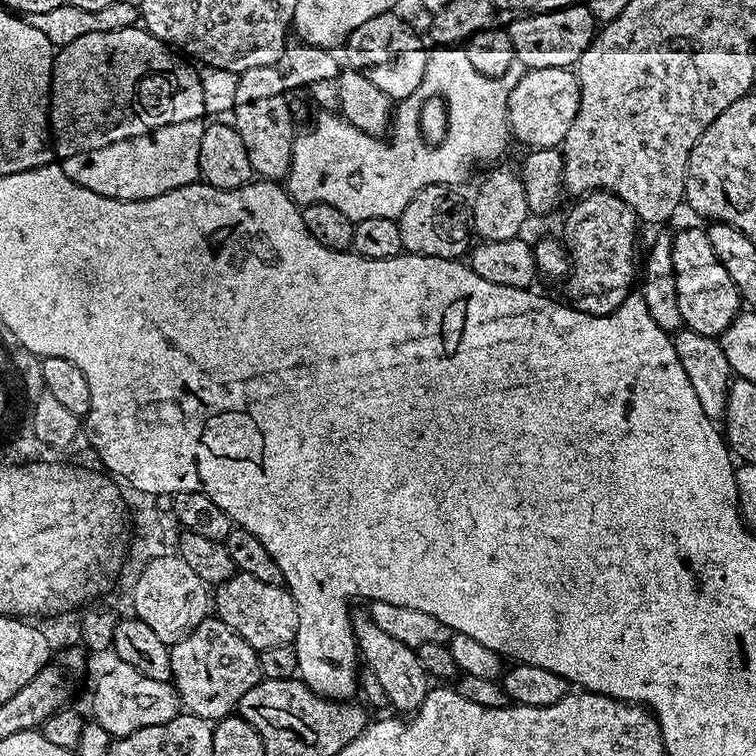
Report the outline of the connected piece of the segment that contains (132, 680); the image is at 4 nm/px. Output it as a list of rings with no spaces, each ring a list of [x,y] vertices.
[[[119,662],[113,663],[113,668],[108,668],[96,680],[96,689],[92,692],[92,712],[94,720],[99,723],[104,730],[106,730],[112,738],[117,736],[125,736],[134,730],[142,730],[142,726],[158,726],[162,722],[170,722],[170,718],[174,718],[182,708],[180,698],[176,694],[176,689],[169,682],[154,682],[154,678],[146,678],[146,674],[138,674],[138,670],[134,670],[134,666],[126,666]]]

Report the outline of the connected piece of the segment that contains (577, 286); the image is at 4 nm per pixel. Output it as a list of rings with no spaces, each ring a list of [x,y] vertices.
[[[589,192],[579,197],[575,203],[564,220],[564,236],[562,235],[562,243],[570,261],[566,277],[567,299],[579,312],[591,316],[608,316],[633,291],[638,276],[638,221],[634,210],[630,210],[622,198],[609,192]]]

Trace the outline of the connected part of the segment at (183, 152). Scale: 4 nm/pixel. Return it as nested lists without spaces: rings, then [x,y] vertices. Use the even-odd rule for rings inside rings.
[[[137,26],[126,30],[110,30],[98,34],[86,34],[75,42],[63,45],[55,53],[52,62],[52,87],[48,106],[48,122],[50,125],[50,143],[54,149],[55,159],[59,160],[66,178],[70,178],[78,186],[86,190],[94,190],[94,194],[102,194],[106,198],[119,200],[145,200],[158,198],[158,194],[166,194],[170,190],[178,190],[187,184],[197,183],[200,175],[198,150],[202,142],[202,134],[206,127],[204,103],[202,102],[202,82],[199,71],[181,58],[169,45],[154,38],[143,27]]]

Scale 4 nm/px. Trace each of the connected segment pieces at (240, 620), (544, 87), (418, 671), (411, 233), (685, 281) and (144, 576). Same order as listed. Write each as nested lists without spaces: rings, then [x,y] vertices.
[[[236,571],[226,582],[215,585],[214,588],[214,616],[222,621],[234,634],[238,634],[254,649],[269,648],[270,646],[286,646],[295,644],[298,634],[298,606],[294,606],[294,598],[288,589],[280,584],[261,582],[254,578],[254,574]]]
[[[530,68],[523,78],[510,90],[508,99],[508,130],[513,141],[525,144],[525,149],[560,148],[566,138],[566,130],[570,130],[570,122],[574,122],[574,114],[578,114],[580,105],[580,83],[572,68]]]
[[[353,611],[351,617],[355,647],[358,652],[360,648],[361,654],[364,655],[366,668],[374,672],[380,685],[386,690],[389,705],[400,711],[397,713],[415,714],[430,691],[430,677],[428,671],[422,666],[422,662],[418,662],[416,649],[398,642],[398,638],[390,638],[390,634],[386,634],[378,626],[374,626],[367,611]]]
[[[431,184],[418,190],[418,194],[410,198],[406,210],[402,210],[398,218],[405,253],[414,256],[460,260],[463,252],[465,251],[465,255],[469,251],[474,240],[470,208],[466,200],[463,200],[456,192],[459,191],[451,184]]]
[[[703,227],[684,228],[680,233],[675,233],[672,236],[672,253],[674,282],[678,286],[678,310],[682,310],[684,327],[698,334],[719,338],[742,310],[738,286],[734,286],[730,274],[726,274],[726,266],[718,262]]]
[[[179,555],[154,558],[136,577],[130,588],[130,608],[135,619],[146,622],[158,638],[169,646],[177,644],[210,616],[210,588],[182,562]]]

